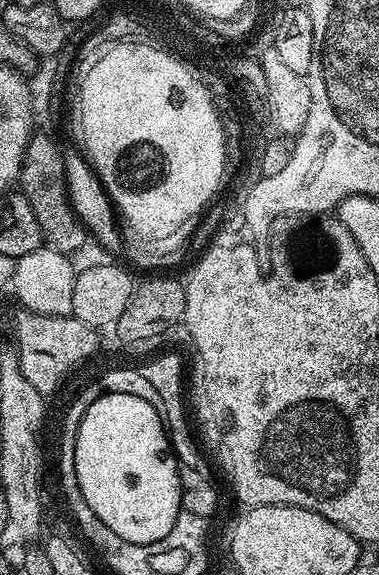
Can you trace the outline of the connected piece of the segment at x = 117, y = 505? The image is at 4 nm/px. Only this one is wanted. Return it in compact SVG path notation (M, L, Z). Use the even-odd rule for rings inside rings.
M125 393L100 396L83 410L78 419L77 440L81 444L100 443L100 451L89 455L84 455L83 446L74 449L74 469L86 505L98 513L103 525L126 541L161 541L174 529L174 521L182 510L180 467L160 420L161 412L141 397Z

